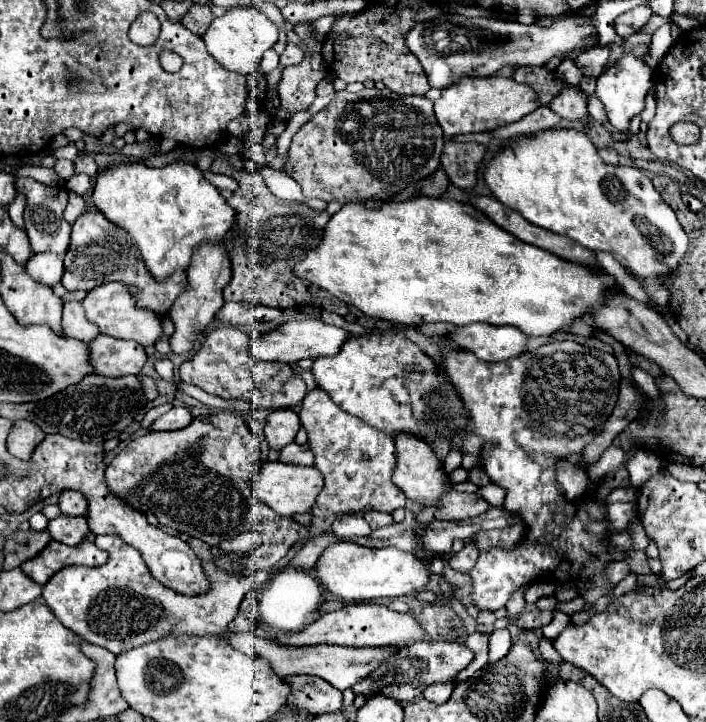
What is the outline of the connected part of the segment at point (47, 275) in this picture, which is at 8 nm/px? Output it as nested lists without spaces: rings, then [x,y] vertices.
[[[34,253],[28,261],[26,261],[26,271],[38,279],[40,283],[46,283],[48,287],[54,287],[60,279],[62,279],[62,273],[64,273],[64,267],[62,267],[62,257],[58,257],[56,253]]]

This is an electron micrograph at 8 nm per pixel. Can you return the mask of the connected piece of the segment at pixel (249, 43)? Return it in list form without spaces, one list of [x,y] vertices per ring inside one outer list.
[[[232,7],[232,9],[228,9],[226,15],[212,21],[212,25],[208,27],[208,31],[204,35],[204,43],[206,43],[208,53],[220,65],[226,71],[234,71],[234,73],[240,73],[246,77],[260,67],[264,51],[272,49],[276,41],[278,41],[278,29],[256,7],[246,7],[246,9]]]

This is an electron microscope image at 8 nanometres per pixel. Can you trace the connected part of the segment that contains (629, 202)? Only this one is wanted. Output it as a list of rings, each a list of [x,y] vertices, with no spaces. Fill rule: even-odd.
[[[550,129],[540,131],[532,137],[524,137],[506,147],[484,171],[484,179],[492,189],[494,197],[506,207],[518,211],[530,223],[566,235],[576,243],[592,251],[608,251],[614,259],[632,271],[642,281],[650,301],[658,307],[670,305],[670,289],[664,285],[664,277],[674,273],[688,251],[688,235],[678,223],[674,209],[660,197],[652,181],[638,167],[608,165],[600,159],[590,137],[574,129]]]

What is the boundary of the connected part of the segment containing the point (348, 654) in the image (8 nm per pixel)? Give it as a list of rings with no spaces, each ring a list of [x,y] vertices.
[[[254,631],[230,633],[230,635],[226,635],[226,641],[236,651],[240,651],[248,657],[266,659],[270,663],[272,671],[280,677],[314,675],[314,677],[328,681],[330,685],[334,685],[340,691],[352,687],[358,679],[364,679],[366,675],[370,675],[370,671],[374,671],[374,667],[378,667],[378,663],[382,663],[382,659],[386,659],[386,655],[390,655],[390,651],[398,651],[398,647],[384,647],[384,649],[382,647],[338,647],[338,645],[288,647],[288,645],[280,645],[266,637],[258,637]]]

